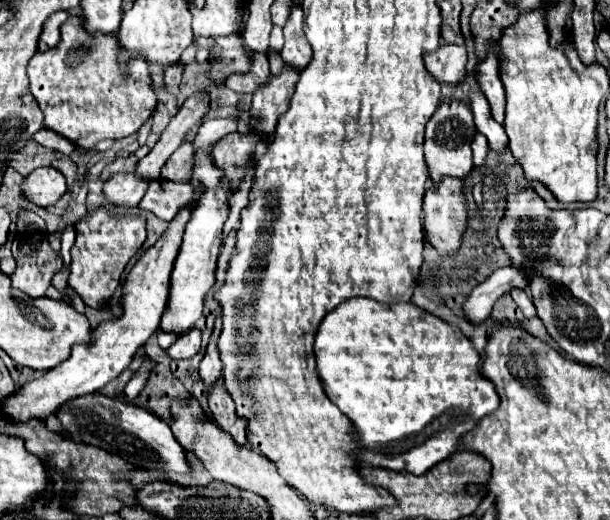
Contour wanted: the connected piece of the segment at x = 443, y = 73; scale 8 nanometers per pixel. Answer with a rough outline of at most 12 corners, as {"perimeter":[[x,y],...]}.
{"perimeter":[[441,44],[425,54],[439,82],[459,84],[467,76],[465,46]]}

